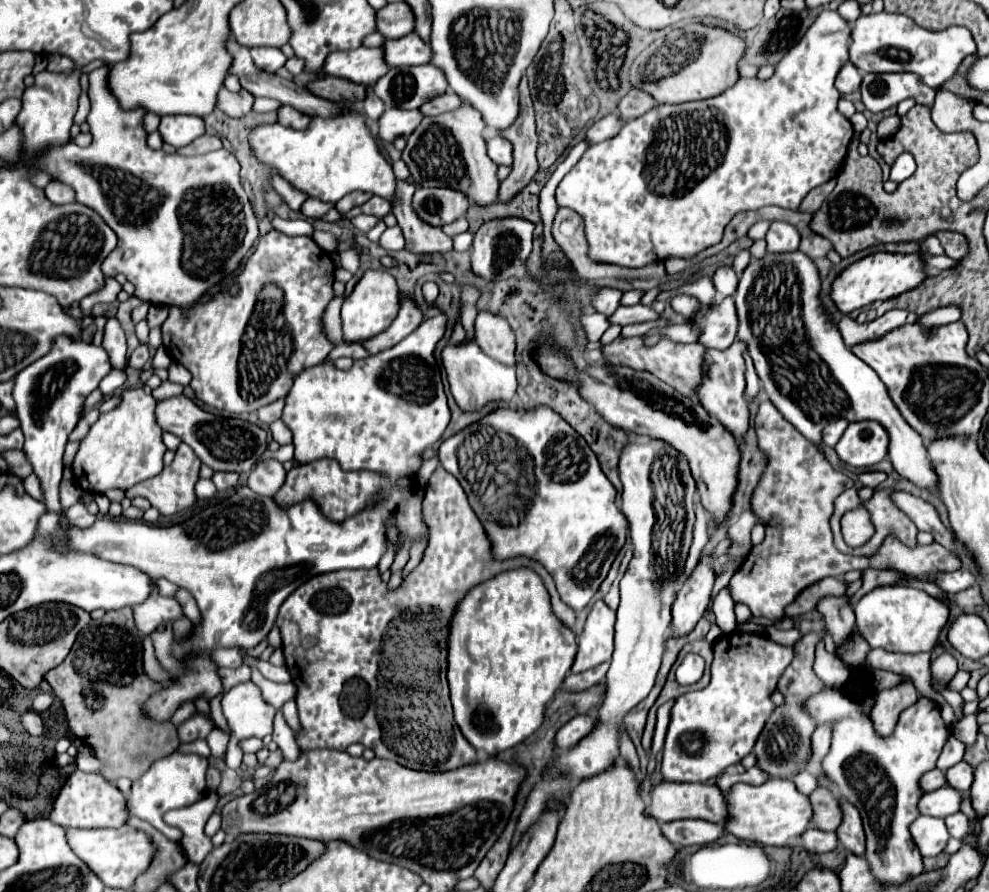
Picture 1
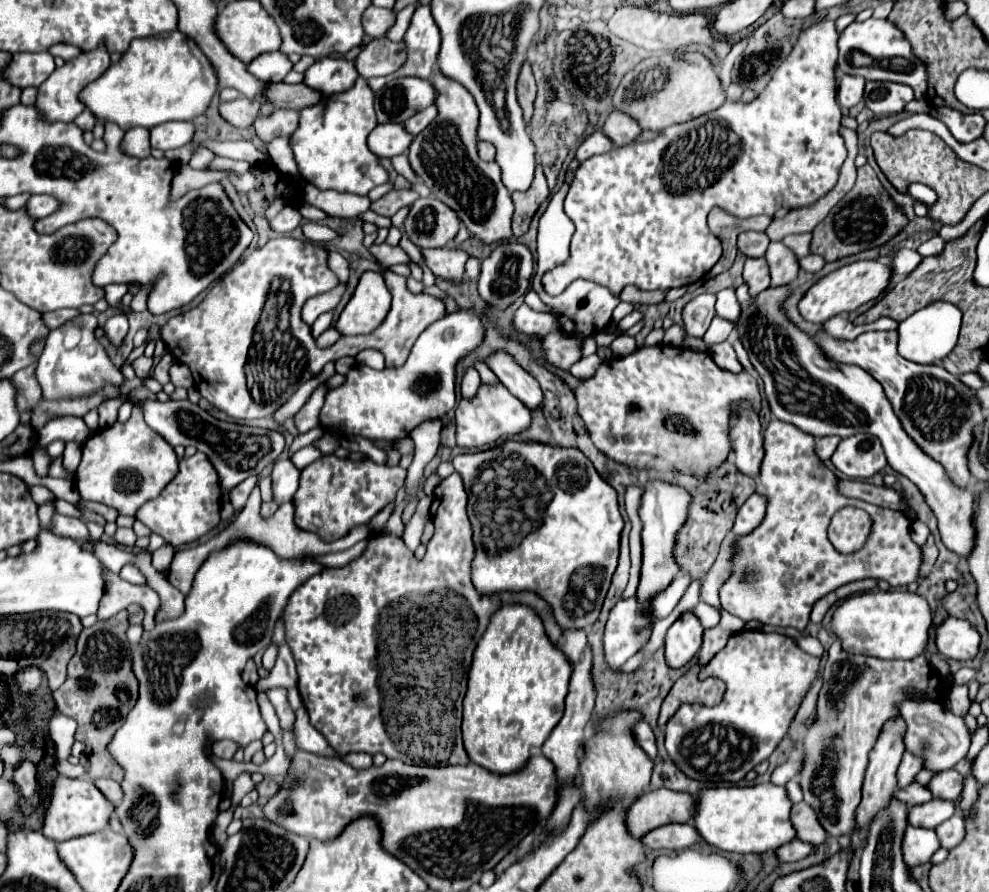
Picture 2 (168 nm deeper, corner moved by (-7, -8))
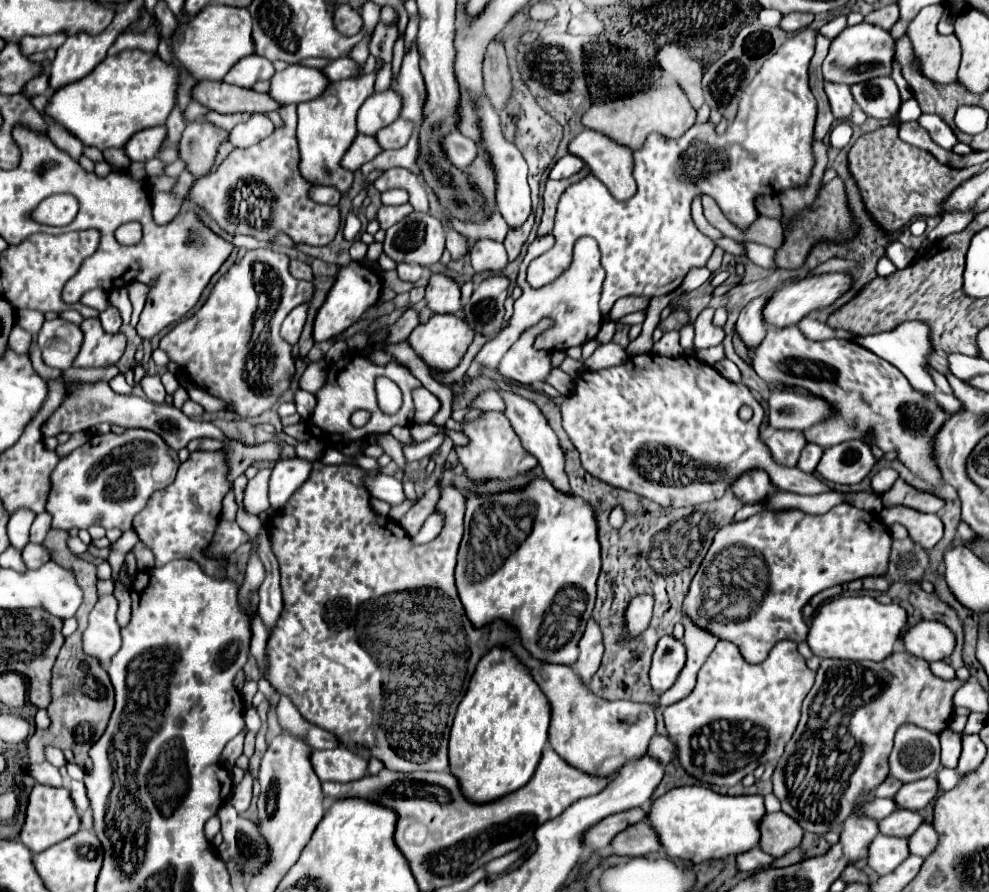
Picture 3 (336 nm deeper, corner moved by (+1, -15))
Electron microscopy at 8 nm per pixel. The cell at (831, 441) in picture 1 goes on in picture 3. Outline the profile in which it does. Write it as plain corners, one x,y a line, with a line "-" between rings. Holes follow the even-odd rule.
806,444
804,450
802,450
802,454
800,454
798,468
800,468
802,472
814,472
814,470
816,470
816,464
818,464
820,458
822,458
822,454
824,454
824,448
820,448
820,446
816,446
816,444

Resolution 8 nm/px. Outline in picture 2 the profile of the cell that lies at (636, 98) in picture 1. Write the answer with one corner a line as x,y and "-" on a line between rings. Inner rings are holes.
610,113
608,119
604,121
604,125
600,127
600,131
616,145
628,145
630,141
634,141
642,129
640,125
636,125
636,121
632,121
632,117
624,117
624,113

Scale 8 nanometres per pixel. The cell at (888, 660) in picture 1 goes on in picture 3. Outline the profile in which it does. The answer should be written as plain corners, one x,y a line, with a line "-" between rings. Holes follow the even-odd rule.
888,776
888,778
886,778
886,780
884,780
880,786
878,786
876,796
894,796
902,784
904,784
904,782
900,782
898,778

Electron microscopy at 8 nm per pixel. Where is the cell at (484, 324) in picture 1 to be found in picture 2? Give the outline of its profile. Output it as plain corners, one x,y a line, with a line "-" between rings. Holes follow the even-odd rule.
498,351
488,357
488,367
494,371
498,381
530,411
542,409
542,389
538,381
530,377
524,369
520,369
520,365
516,365
516,361
508,353

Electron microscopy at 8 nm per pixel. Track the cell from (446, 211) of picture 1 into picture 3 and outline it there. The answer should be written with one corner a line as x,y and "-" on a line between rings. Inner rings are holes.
414,210
386,230
384,252
394,262
430,266
440,260
444,252
444,240
446,232
442,222
432,214

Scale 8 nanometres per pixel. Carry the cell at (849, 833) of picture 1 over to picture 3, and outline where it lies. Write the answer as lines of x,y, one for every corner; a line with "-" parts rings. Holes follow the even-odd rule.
896,650
884,662
852,662
852,660
822,660
816,682
802,704
800,724
786,744
786,752
776,764
772,782
774,794
782,802
782,810
792,816
806,832
826,834
840,832
842,822
852,812
854,800
864,788
876,788
888,776
888,756
894,746
894,734
904,722
912,722
930,732
942,732
952,718
952,694
962,682
936,678
926,660
920,660
906,650

